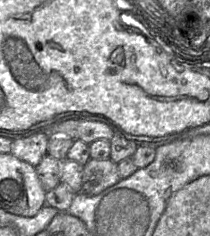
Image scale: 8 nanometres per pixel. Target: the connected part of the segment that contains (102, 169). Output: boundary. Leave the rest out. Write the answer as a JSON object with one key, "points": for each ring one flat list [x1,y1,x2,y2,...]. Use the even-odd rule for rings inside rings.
{"points":[[90,158,83,165,82,186,79,193,97,195,120,179,118,164,110,158,103,160]]}

